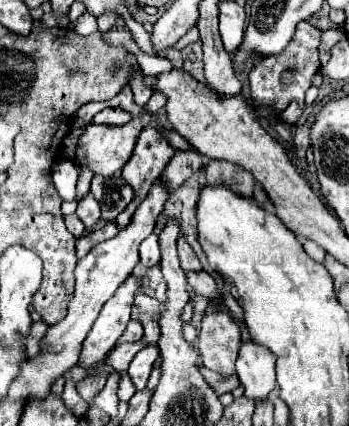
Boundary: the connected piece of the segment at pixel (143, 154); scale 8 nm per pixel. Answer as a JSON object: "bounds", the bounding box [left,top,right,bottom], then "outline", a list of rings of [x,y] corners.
{"bounds":[115,126,175,228],"outline":[[[145,126],[141,130],[135,150],[121,170],[121,176],[133,186],[135,198],[117,216],[115,222],[119,228],[125,228],[131,222],[133,212],[143,202],[143,198],[149,194],[153,182],[159,178],[159,174],[163,172],[163,166],[167,166],[173,154],[175,154],[175,148],[167,142],[161,130],[157,130],[155,126]]]}

